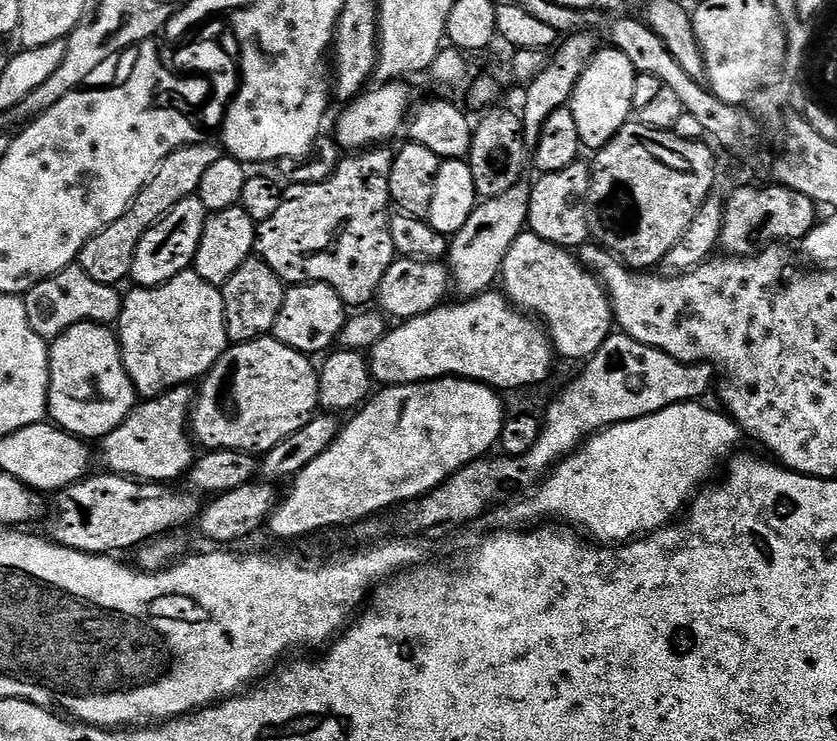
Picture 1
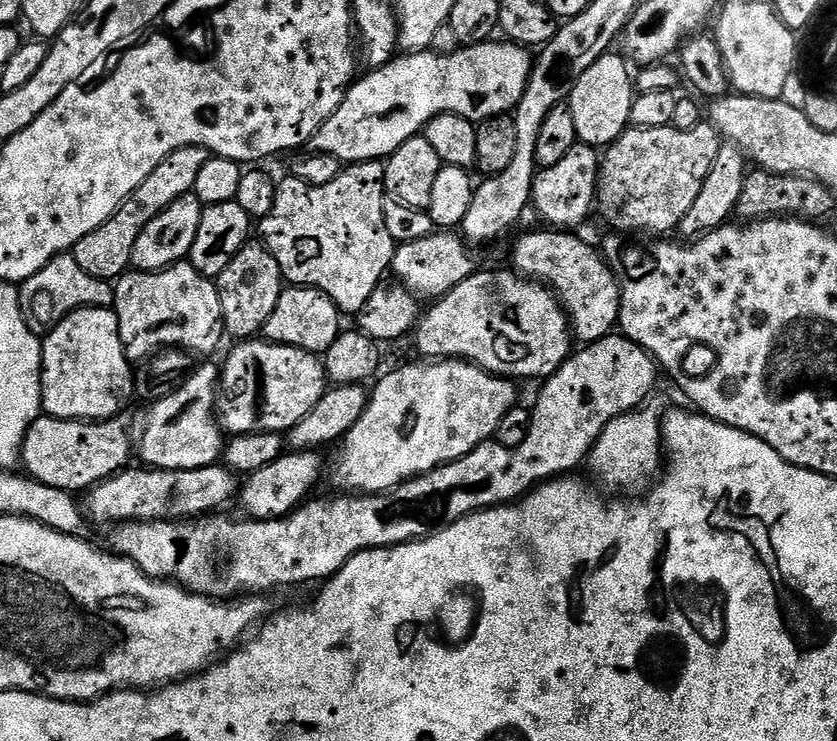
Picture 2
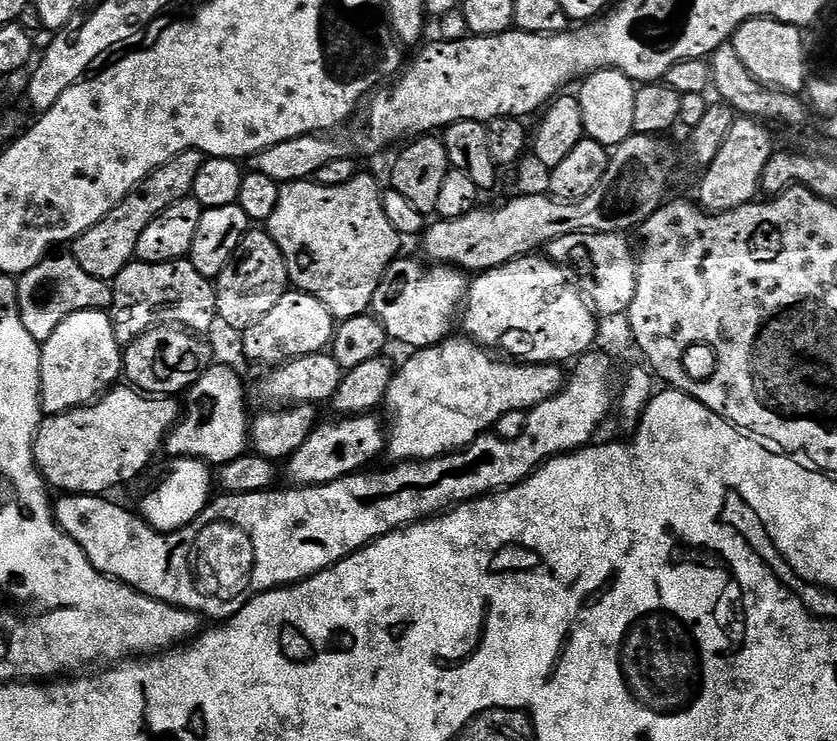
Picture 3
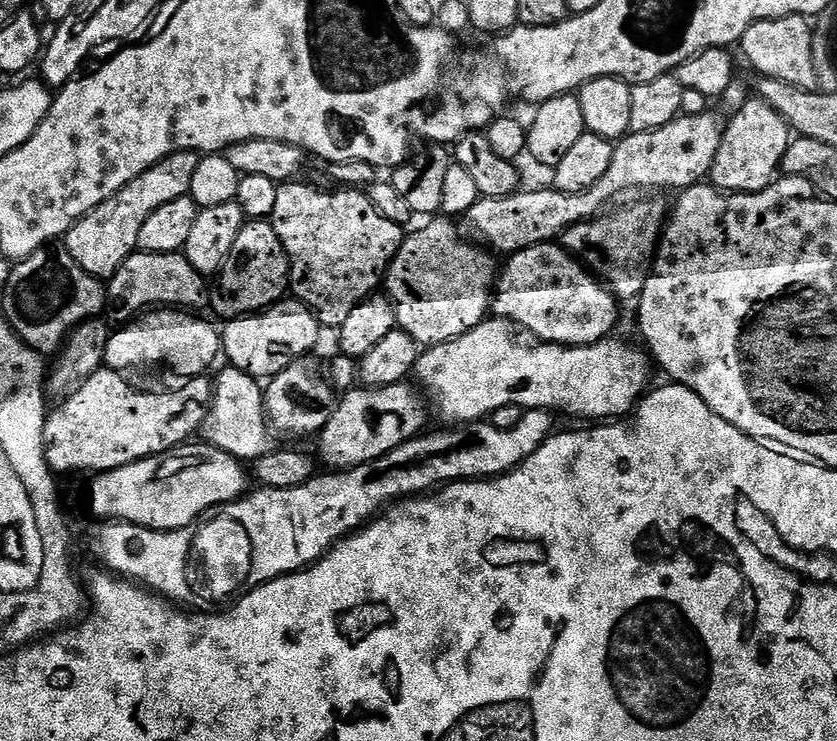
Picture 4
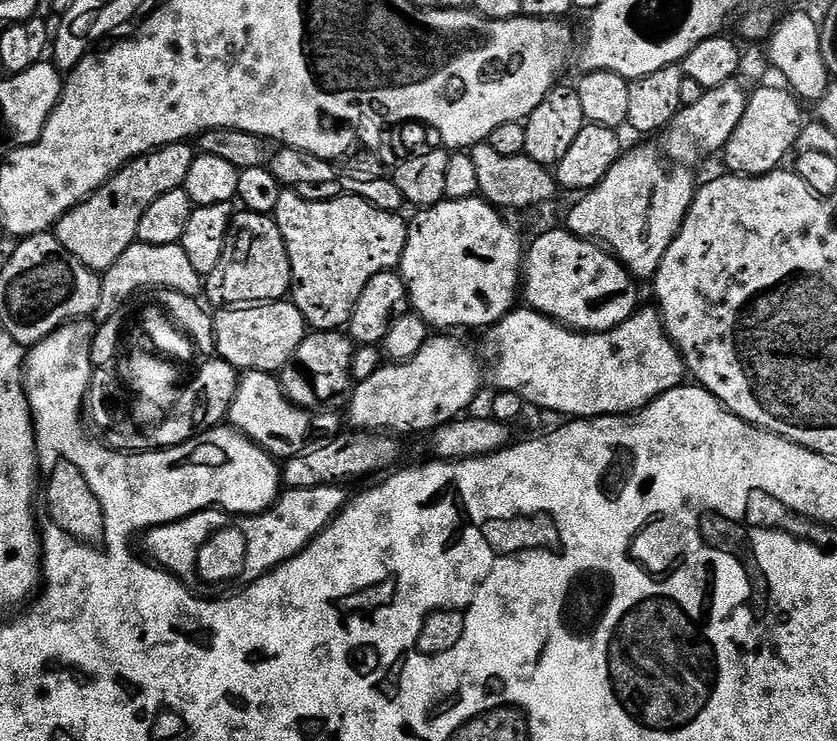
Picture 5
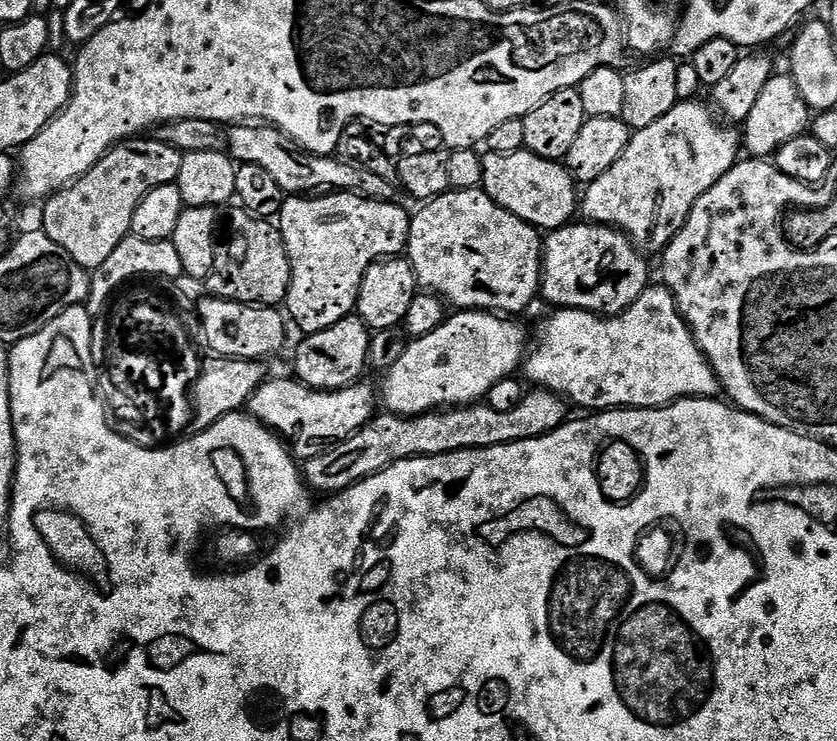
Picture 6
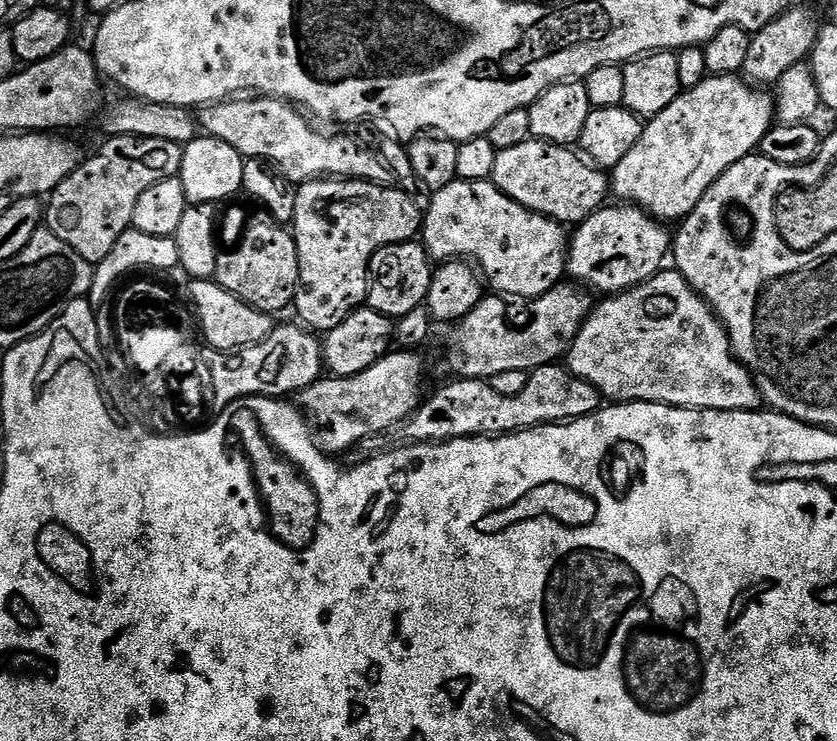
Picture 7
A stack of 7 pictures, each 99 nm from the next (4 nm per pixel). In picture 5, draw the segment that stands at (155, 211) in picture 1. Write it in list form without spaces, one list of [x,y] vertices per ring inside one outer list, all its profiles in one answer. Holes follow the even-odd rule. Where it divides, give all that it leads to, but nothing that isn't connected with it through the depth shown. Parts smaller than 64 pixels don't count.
[[[188,142],[168,144],[165,148],[157,148],[156,151],[148,152],[124,165],[97,192],[91,192],[81,204],[71,208],[56,223],[54,234],[58,242],[62,242],[66,251],[74,254],[74,258],[78,258],[78,262],[82,262],[82,266],[86,266],[91,272],[97,274],[107,272],[110,266],[114,266],[114,262],[118,262],[118,258],[122,258],[122,254],[126,254],[129,246],[137,243],[138,222],[142,222],[142,214],[146,214],[150,202],[154,202],[154,198],[162,194],[170,194],[170,190],[184,187],[186,174],[190,174],[190,166],[197,155],[191,147],[193,148],[193,145]]]

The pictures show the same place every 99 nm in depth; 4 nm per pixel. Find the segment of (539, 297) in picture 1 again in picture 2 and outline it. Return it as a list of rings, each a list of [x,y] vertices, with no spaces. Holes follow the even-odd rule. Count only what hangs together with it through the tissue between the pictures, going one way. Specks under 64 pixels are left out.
[[[564,230],[528,232],[512,252],[515,271],[553,289],[570,317],[570,328],[580,342],[600,340],[617,327],[620,318],[620,281],[613,265],[576,234]]]

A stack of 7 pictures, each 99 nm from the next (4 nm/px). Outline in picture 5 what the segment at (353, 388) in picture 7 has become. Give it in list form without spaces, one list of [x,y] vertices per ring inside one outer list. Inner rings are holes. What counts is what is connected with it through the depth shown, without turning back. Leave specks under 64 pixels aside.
[[[245,372],[238,382],[234,400],[230,402],[227,423],[246,439],[260,445],[269,456],[285,461],[309,447],[317,439],[316,432],[339,433],[340,420],[336,415],[335,411],[317,412],[313,415],[305,408],[291,404],[284,397],[280,381],[273,373]]]

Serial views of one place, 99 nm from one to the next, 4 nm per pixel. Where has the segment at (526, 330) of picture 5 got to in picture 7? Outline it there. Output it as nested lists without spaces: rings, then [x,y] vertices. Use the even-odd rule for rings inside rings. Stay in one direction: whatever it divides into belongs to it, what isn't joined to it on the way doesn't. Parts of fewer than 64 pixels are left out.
[[[661,270],[651,276],[644,284],[636,288],[629,288],[626,292],[613,295],[611,298],[595,305],[588,314],[588,319],[580,325],[572,345],[568,347],[566,361],[573,377],[577,380],[590,382],[600,391],[601,397],[608,402],[643,402],[646,404],[672,404],[676,408],[709,408],[719,412],[750,412],[761,407],[762,401],[756,384],[752,381],[747,369],[732,354],[732,344],[728,340],[728,334],[724,325],[720,323],[716,314],[709,308],[709,305],[701,298],[695,290],[684,281],[683,276],[675,270]]]

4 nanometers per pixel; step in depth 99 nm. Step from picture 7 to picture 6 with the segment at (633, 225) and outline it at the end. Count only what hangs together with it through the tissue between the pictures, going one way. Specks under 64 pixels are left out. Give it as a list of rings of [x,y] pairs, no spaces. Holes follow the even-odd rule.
[[[573,222],[547,233],[544,240],[544,266],[540,269],[540,290],[543,299],[556,304],[557,309],[577,308],[594,312],[598,316],[617,316],[625,312],[650,286],[648,264],[639,248],[619,228]]]

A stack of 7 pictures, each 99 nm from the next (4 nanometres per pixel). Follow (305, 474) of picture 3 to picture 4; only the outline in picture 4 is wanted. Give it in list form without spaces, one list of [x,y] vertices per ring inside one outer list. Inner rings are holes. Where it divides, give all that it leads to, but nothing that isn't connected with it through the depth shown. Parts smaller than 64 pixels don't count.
[[[405,382],[381,388],[357,386],[345,391],[339,397],[330,422],[326,422],[324,429],[318,433],[319,459],[324,459],[332,470],[357,468],[390,454],[390,450],[402,446],[407,440],[417,439],[425,431],[426,400],[419,387],[411,388],[410,385]]]

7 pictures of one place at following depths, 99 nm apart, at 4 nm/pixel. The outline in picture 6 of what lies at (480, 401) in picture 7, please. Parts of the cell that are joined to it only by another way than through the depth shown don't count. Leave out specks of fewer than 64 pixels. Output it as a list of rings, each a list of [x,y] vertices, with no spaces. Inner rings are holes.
[[[537,387],[525,391],[522,402],[514,410],[494,410],[487,402],[467,406],[445,408],[435,412],[423,412],[421,416],[397,416],[377,414],[362,430],[350,434],[350,438],[329,443],[308,461],[303,461],[302,475],[313,493],[335,494],[345,492],[359,480],[370,478],[394,462],[409,460],[415,456],[437,456],[467,448],[489,448],[495,444],[522,442],[539,438],[560,428],[569,419],[569,405],[564,397],[547,388]]]

